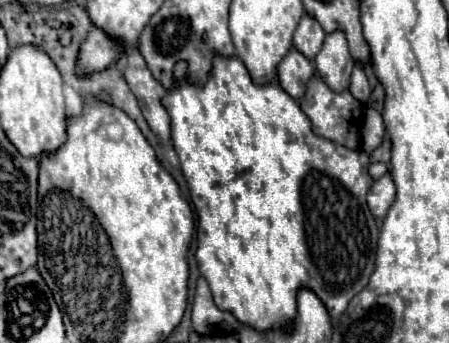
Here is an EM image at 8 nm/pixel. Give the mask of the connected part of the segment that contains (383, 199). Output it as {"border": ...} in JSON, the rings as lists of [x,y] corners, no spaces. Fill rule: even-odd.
{"border":[[[385,174],[383,178],[373,182],[371,192],[367,194],[367,204],[369,204],[371,214],[375,218],[385,218],[389,206],[393,204],[393,198],[395,198],[395,186],[393,186],[391,176]]]}

